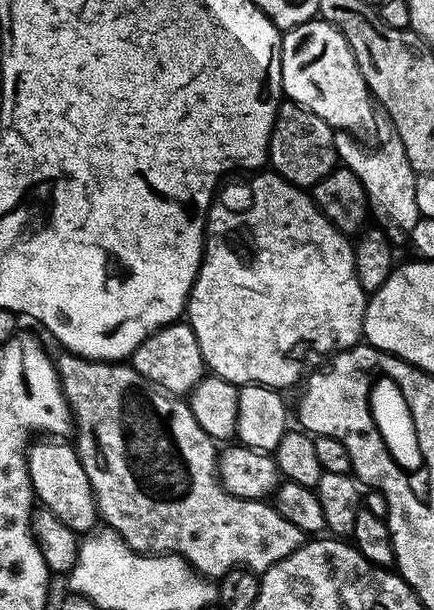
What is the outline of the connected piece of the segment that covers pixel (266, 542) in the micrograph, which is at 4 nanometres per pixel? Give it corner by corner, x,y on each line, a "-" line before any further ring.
61,351
58,354
55,357
55,364
65,397
69,401
69,410
73,412
75,438
77,437
75,448
78,455
81,456
83,471
87,471
87,479
91,479
91,487
97,500
97,512
100,520
108,528
117,532
136,553
174,553
187,563
191,563
191,567
205,577
220,579
224,577
227,571
242,567
251,569
260,575
275,563
287,559
287,555
291,555
302,545
303,532
299,527
295,527
295,524
285,519
272,504
265,501
239,499
222,487
221,480
217,477
218,446
213,438
207,435
207,431
203,431
203,427
199,427
195,415
180,396
166,393
158,385
152,385
146,377
139,375
139,371
133,369
132,364
116,361
92,361
89,357
81,357
77,353
68,351

